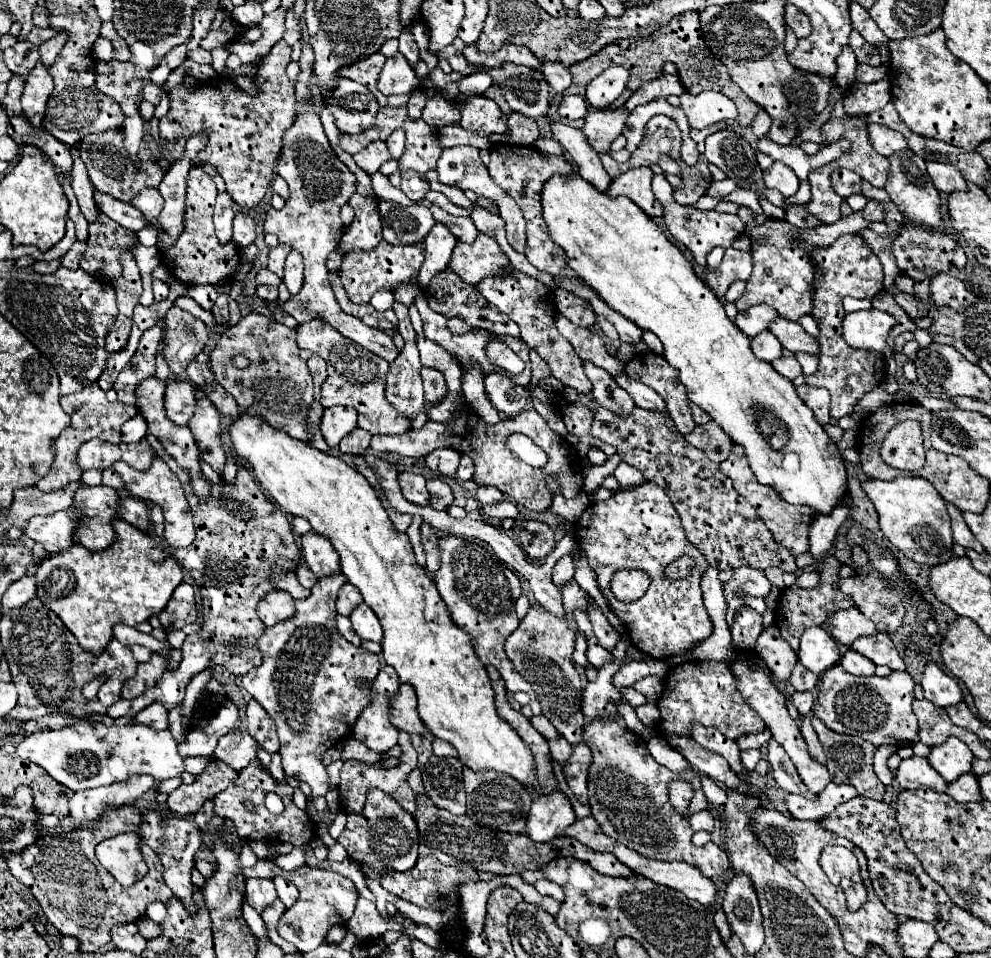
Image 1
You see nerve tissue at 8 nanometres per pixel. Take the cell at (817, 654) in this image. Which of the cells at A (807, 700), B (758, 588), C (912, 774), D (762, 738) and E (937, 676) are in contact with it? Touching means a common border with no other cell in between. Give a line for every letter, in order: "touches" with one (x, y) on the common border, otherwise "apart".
A: apart
B: apart
C: apart
D: apart
E: apart

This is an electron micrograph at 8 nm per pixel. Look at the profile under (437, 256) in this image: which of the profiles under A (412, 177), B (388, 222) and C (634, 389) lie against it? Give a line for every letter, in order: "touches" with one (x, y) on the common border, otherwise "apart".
A: apart
B: touches (428, 232)
C: apart

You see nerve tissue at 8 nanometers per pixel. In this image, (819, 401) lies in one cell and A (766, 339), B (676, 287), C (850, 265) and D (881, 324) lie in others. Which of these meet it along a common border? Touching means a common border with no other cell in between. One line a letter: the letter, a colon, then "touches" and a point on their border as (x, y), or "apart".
A: apart
B: touches (808, 407)
C: touches (829, 394)
D: apart

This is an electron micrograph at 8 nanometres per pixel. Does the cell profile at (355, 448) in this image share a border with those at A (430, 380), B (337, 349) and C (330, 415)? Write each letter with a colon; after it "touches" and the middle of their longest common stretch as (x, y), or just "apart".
A: apart
B: touches (365, 430)
C: touches (345, 436)

